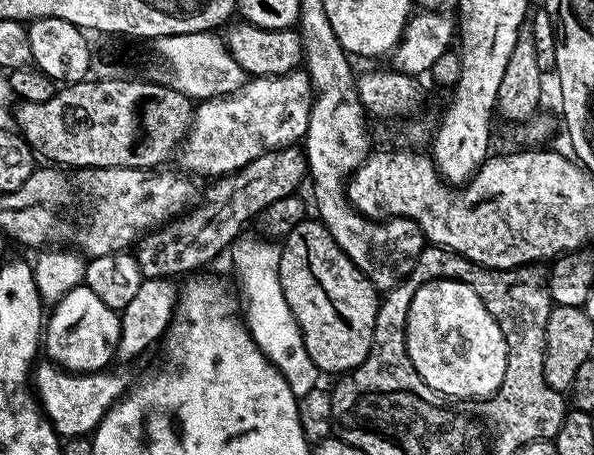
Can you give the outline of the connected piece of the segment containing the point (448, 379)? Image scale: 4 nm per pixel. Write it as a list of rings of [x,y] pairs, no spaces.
[[[453,278],[423,282],[414,290],[417,291],[409,298],[405,321],[405,358],[412,373],[443,398],[484,400],[493,397],[503,384],[509,353],[507,340],[495,316],[487,312],[487,304],[483,304],[475,288]]]

